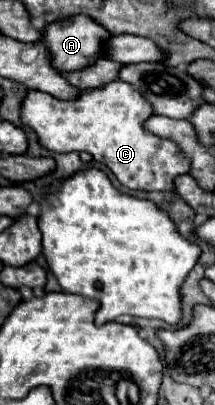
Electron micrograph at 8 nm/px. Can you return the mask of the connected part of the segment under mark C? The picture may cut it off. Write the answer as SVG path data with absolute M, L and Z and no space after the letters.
M113 80L101 88L81 90L81 94L75 100L57 100L49 94L27 90L25 98L21 100L21 122L29 126L43 148L51 152L89 152L93 154L93 160L105 164L115 178L131 188L131 190L173 190L173 178L179 174L189 172L189 160L179 154L177 146L171 140L163 140L155 134L149 134L143 130L143 122L153 116L151 104L141 96L139 90L135 90L131 84Z

